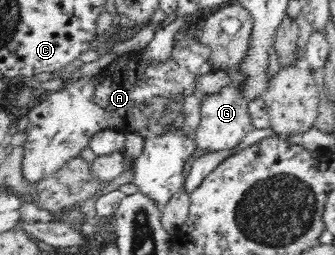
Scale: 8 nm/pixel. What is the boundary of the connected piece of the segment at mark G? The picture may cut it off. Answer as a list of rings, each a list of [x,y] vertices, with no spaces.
[[[237,82],[223,87],[220,93],[205,97],[200,105],[200,123],[192,135],[195,147],[202,152],[217,153],[238,147],[249,131],[253,131],[253,124],[249,117],[248,103],[243,100]]]

